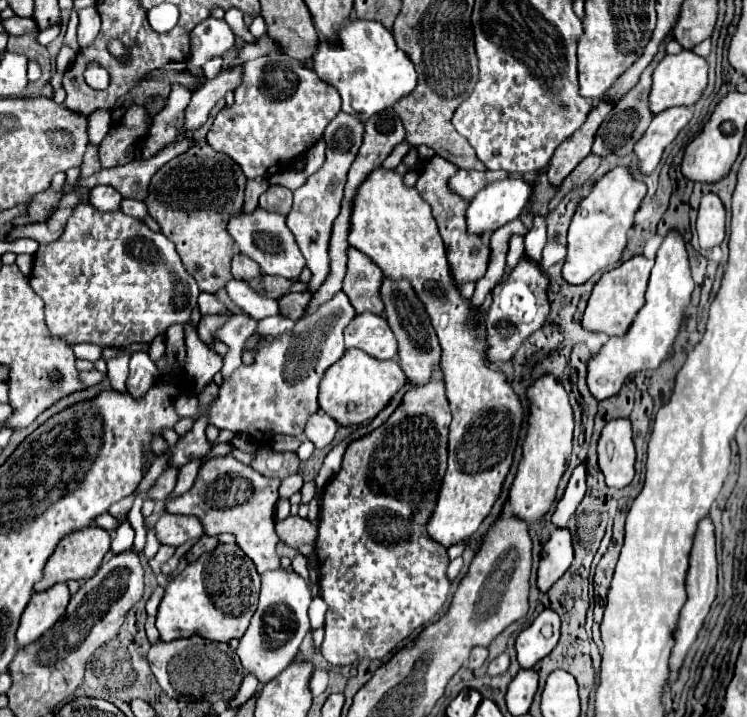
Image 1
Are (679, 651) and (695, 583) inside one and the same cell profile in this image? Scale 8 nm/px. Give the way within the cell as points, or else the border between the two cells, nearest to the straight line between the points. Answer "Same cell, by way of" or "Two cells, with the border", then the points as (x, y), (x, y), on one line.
Same cell, by way of (690, 617)

